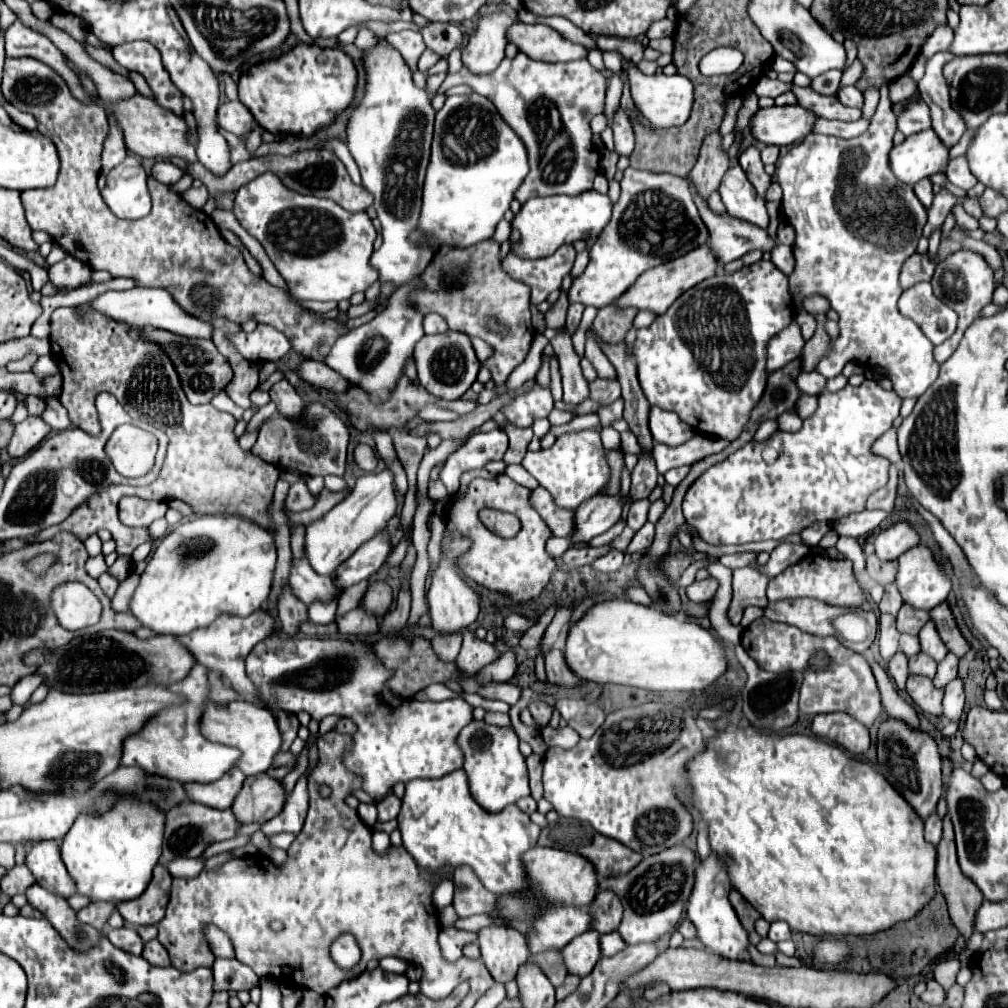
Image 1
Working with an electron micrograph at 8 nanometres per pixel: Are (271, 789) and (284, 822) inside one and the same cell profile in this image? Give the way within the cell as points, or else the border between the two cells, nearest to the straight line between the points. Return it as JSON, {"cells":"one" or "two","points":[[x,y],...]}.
{"cells":"two","points":[[262,824],[283,812],[283,807],[286,806],[290,793]]}

